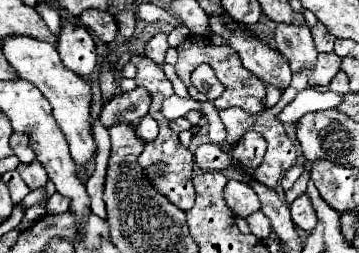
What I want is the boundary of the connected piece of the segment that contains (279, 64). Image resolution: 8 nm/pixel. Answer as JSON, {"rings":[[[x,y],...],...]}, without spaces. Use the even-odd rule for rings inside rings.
{"rings":[[[219,16],[209,18],[209,24],[215,34],[225,38],[225,42],[239,52],[243,66],[251,70],[257,78],[261,78],[265,84],[279,88],[281,92],[289,86],[291,68],[285,62],[285,56],[279,54],[279,50],[271,50],[261,40],[245,36],[241,28],[231,32]]]}

